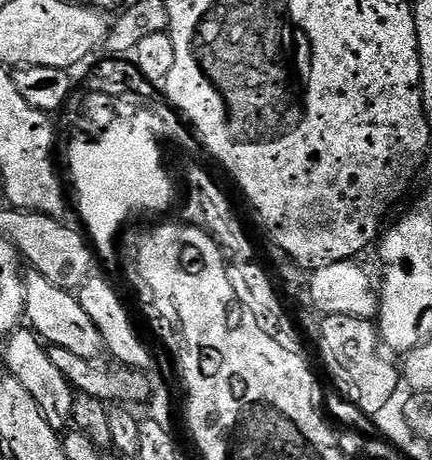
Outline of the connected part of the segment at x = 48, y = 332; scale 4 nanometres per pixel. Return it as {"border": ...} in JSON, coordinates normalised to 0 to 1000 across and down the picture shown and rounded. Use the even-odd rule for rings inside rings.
{"border":[[[72,589],[56,604],[53,617],[63,665],[60,700],[102,748],[148,754],[160,759],[160,767],[178,767],[178,776],[197,776],[213,785],[236,774],[229,770],[241,770],[238,735],[225,707],[206,698],[206,680],[188,672],[181,648],[167,635],[144,633],[132,620],[123,620],[123,611],[104,611],[104,602],[95,602],[95,593],[83,589]]]}

